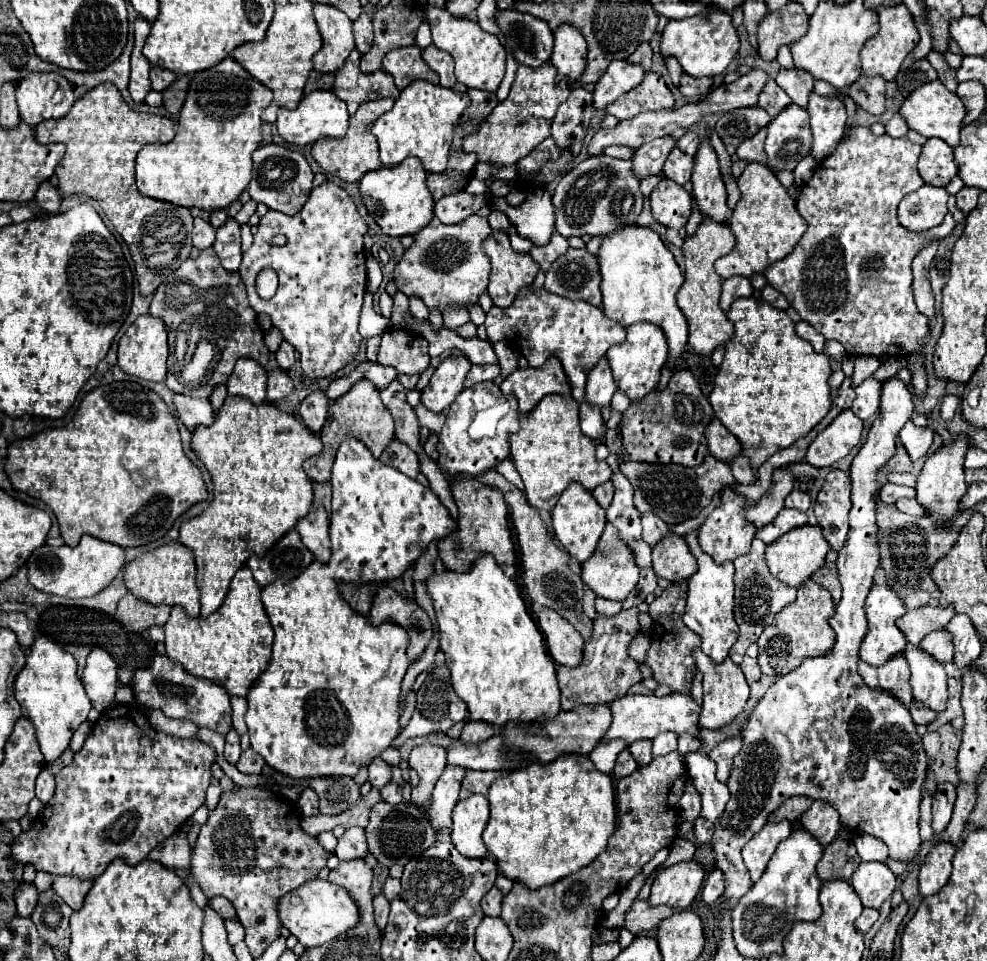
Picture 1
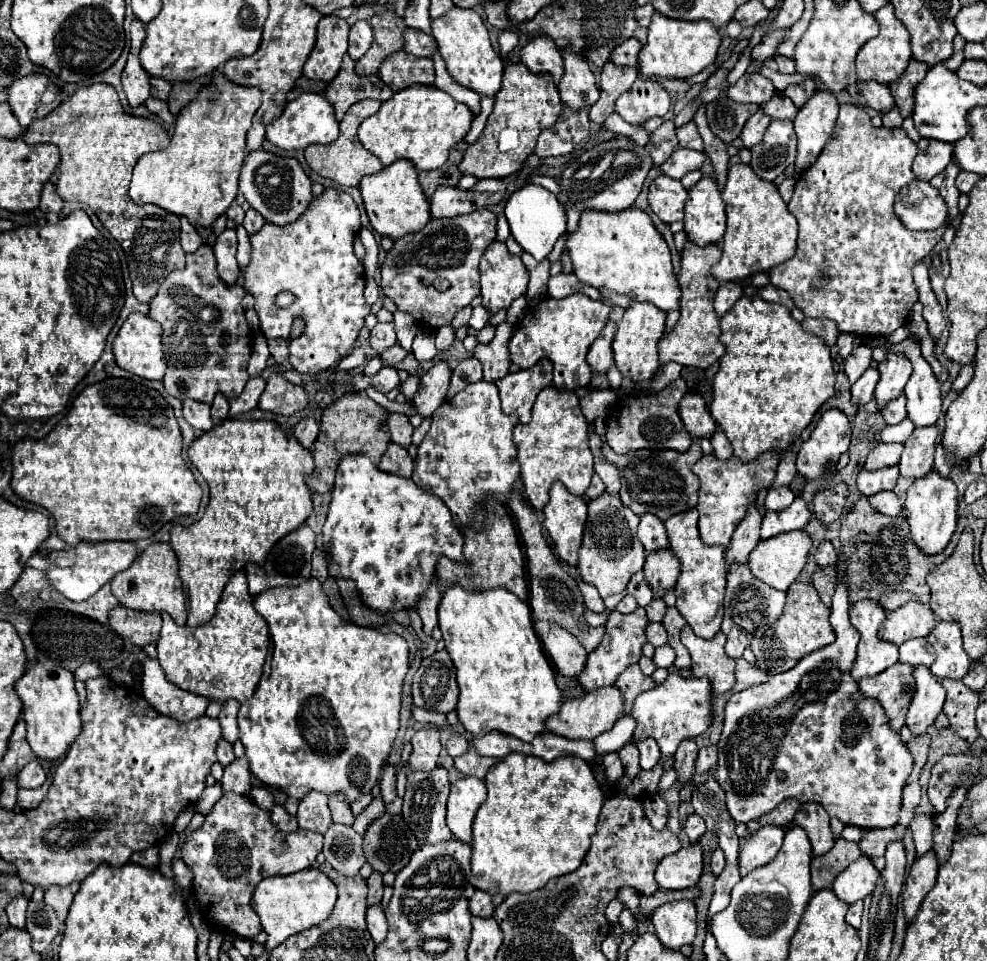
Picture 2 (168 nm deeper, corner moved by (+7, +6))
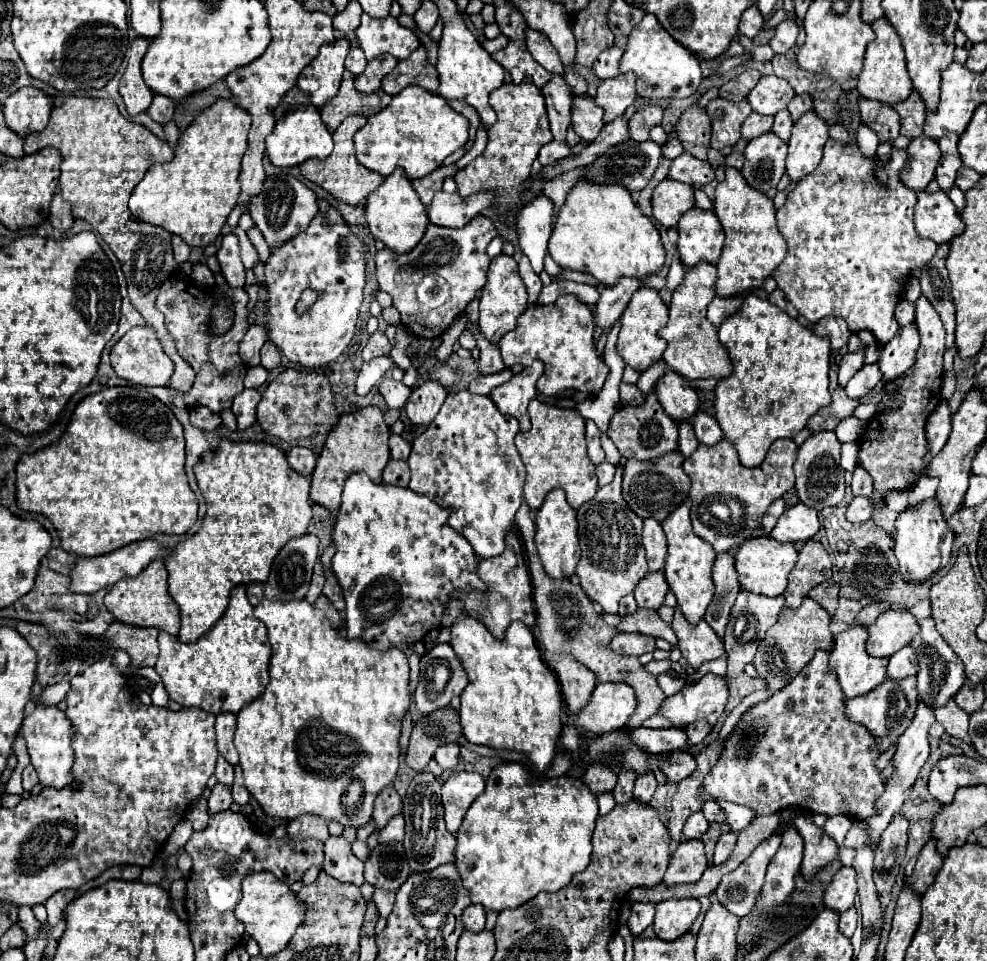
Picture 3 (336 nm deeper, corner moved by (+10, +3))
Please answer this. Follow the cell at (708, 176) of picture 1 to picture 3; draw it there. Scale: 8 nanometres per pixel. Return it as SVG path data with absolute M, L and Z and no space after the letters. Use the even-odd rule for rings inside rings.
M688 210L688 214L680 218L678 232L678 254L684 266L692 268L702 260L708 260L712 264L718 262L724 246L724 230L714 210Z

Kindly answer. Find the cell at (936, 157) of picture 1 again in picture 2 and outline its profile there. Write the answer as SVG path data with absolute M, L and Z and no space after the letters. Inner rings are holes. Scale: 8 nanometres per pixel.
M925 137L917 145L919 153L913 161L913 173L921 181L931 181L937 173L941 173L949 165L953 157L953 145Z

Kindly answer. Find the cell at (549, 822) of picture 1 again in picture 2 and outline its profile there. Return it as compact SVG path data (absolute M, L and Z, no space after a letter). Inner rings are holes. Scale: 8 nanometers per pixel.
M511 753L493 765L485 777L487 799L481 803L473 821L473 841L471 841L471 885L483 889L489 895L501 893L531 893L547 885L549 879L561 877L575 871L589 851L591 835L603 807L603 793L589 769L589 765L579 757L559 757L547 763L533 755Z

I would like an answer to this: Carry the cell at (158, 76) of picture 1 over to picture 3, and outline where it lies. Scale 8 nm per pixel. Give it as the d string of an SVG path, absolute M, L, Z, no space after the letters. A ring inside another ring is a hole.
M154 94L154 100L152 100L152 106L148 108L148 114L152 120L164 124L168 120L172 120L172 114L174 114L174 100L172 98L166 98L162 94Z

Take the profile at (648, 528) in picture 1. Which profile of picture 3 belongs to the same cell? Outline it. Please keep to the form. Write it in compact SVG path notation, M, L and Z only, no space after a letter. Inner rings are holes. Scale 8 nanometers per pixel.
M646 518L644 520L644 532L642 532L642 546L646 550L646 560L650 572L662 570L664 568L664 558L666 558L666 536L660 526L660 522Z

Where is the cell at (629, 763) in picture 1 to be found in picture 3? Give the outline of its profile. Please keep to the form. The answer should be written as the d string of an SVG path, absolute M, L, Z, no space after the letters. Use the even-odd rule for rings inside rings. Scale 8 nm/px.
M592 764L586 770L584 782L594 794L610 792L616 786L616 772L610 766L604 766L604 764Z

